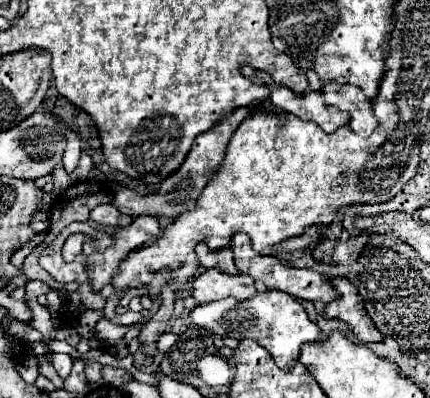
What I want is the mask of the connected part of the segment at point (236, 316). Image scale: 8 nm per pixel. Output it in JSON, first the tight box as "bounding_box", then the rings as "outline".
{"bounding_box":[189,291,321,371],"outline":[[[281,291],[257,293],[253,299],[241,301],[241,303],[237,303],[235,299],[223,299],[223,301],[199,305],[191,311],[189,319],[195,325],[213,331],[219,337],[235,337],[239,341],[241,339],[257,341],[273,355],[275,363],[285,371],[289,371],[293,363],[299,359],[301,345],[319,341],[319,333],[321,333],[321,329],[313,321],[309,321],[303,305],[291,295]]]}

